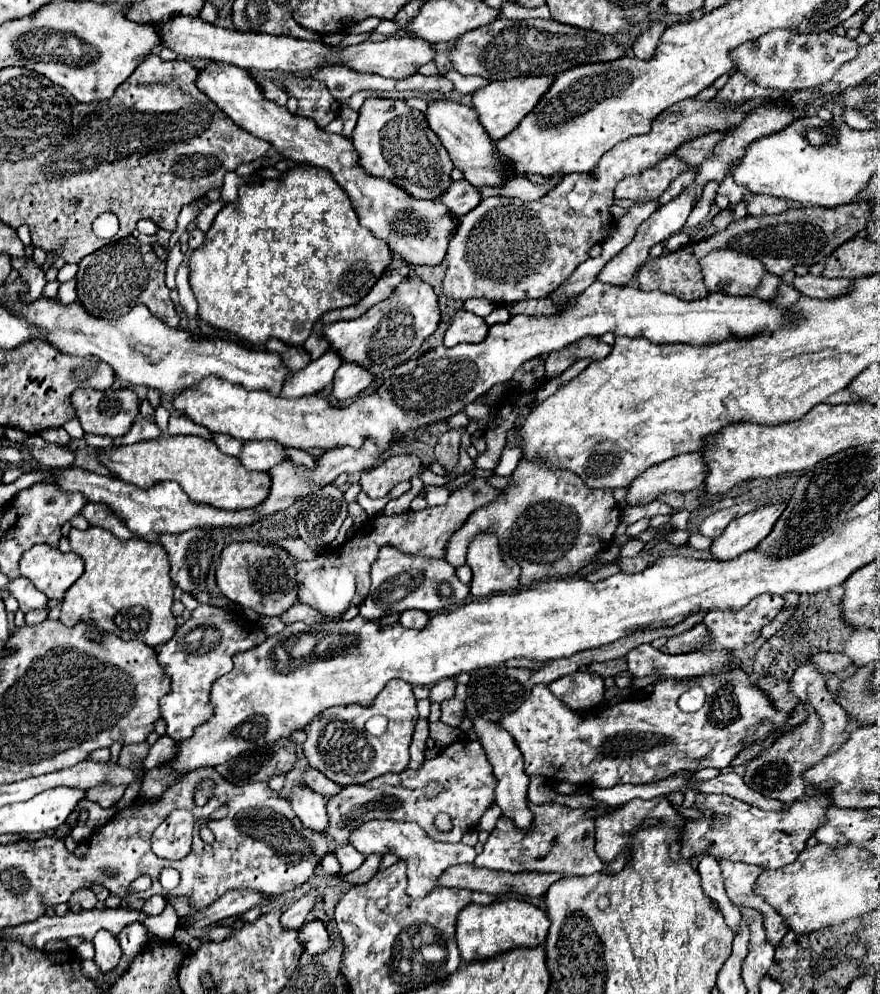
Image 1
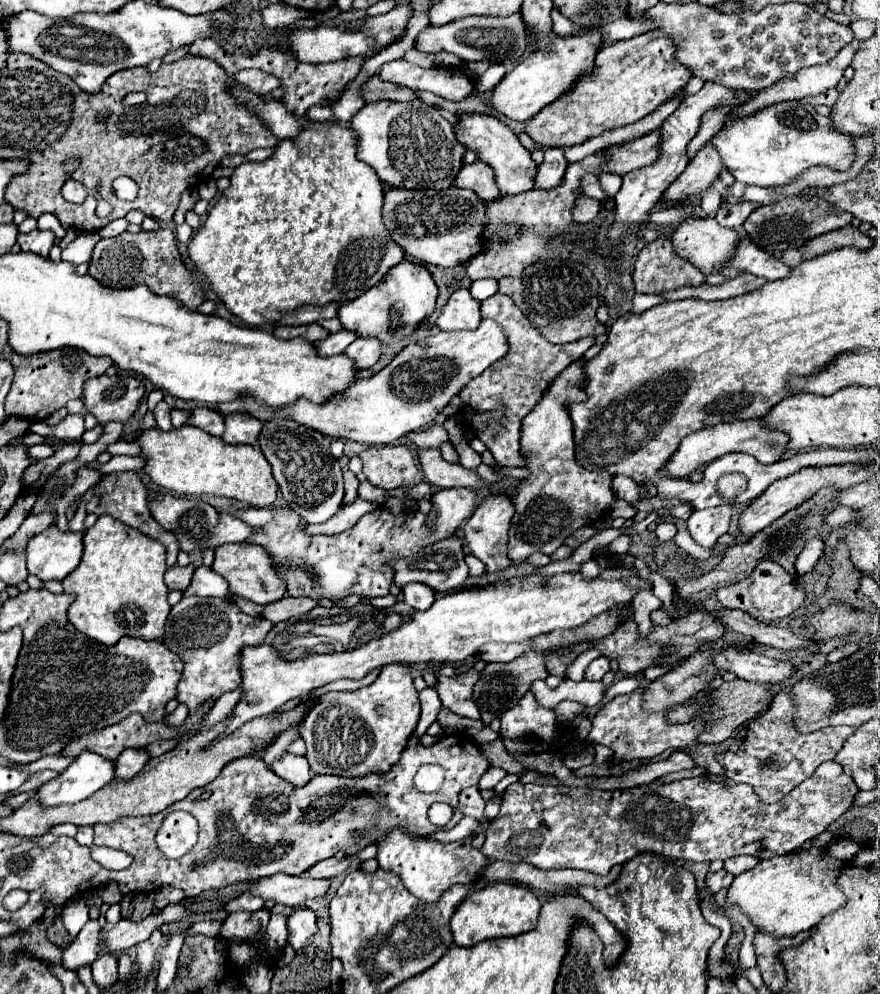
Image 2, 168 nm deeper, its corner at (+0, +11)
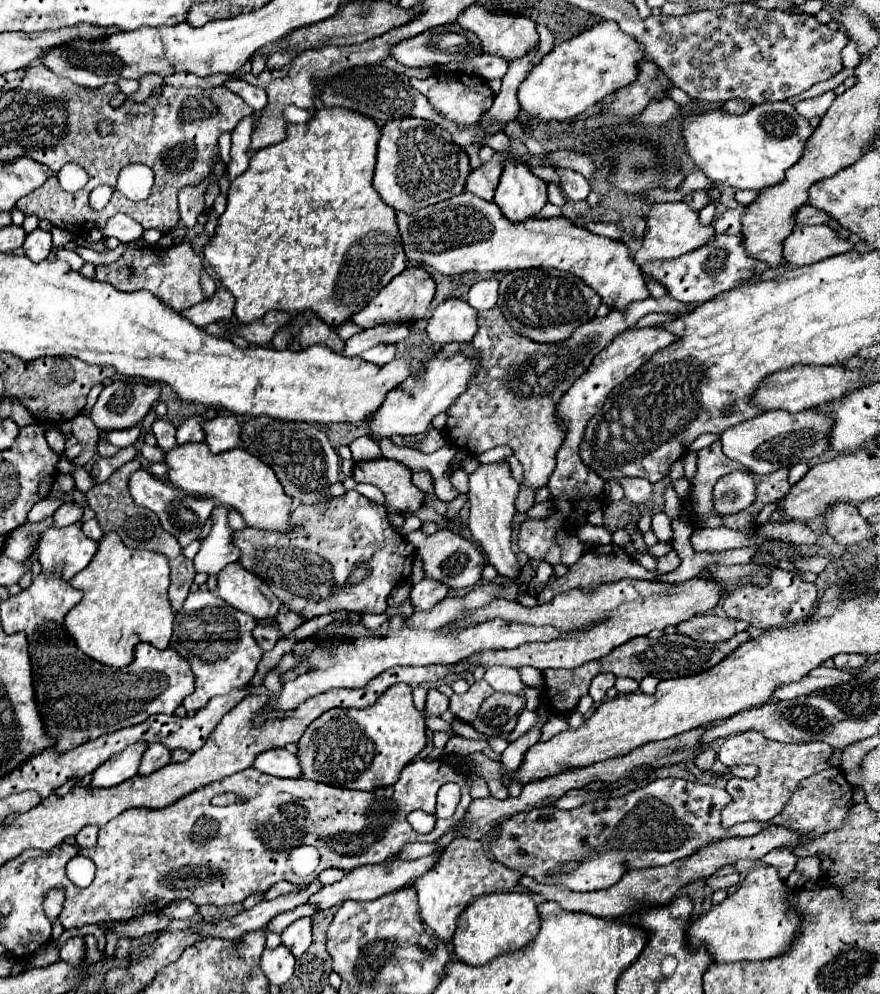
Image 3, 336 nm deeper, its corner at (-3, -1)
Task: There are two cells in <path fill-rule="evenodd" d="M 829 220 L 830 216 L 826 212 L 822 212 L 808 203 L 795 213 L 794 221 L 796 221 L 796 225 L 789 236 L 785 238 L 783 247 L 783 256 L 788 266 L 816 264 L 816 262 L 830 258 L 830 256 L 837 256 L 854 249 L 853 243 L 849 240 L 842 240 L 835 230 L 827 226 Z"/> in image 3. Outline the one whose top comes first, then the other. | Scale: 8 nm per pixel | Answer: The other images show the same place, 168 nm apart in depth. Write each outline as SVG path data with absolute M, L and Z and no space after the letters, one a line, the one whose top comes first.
M805 204L798 212L794 215L794 221L796 225L803 226L814 226L827 223L830 220L830 216L826 212L818 210L818 208L811 206L810 204Z
M795 225L785 238L783 256L790 267L806 266L830 256L850 252L853 247L853 243L842 240L837 232L827 225Z

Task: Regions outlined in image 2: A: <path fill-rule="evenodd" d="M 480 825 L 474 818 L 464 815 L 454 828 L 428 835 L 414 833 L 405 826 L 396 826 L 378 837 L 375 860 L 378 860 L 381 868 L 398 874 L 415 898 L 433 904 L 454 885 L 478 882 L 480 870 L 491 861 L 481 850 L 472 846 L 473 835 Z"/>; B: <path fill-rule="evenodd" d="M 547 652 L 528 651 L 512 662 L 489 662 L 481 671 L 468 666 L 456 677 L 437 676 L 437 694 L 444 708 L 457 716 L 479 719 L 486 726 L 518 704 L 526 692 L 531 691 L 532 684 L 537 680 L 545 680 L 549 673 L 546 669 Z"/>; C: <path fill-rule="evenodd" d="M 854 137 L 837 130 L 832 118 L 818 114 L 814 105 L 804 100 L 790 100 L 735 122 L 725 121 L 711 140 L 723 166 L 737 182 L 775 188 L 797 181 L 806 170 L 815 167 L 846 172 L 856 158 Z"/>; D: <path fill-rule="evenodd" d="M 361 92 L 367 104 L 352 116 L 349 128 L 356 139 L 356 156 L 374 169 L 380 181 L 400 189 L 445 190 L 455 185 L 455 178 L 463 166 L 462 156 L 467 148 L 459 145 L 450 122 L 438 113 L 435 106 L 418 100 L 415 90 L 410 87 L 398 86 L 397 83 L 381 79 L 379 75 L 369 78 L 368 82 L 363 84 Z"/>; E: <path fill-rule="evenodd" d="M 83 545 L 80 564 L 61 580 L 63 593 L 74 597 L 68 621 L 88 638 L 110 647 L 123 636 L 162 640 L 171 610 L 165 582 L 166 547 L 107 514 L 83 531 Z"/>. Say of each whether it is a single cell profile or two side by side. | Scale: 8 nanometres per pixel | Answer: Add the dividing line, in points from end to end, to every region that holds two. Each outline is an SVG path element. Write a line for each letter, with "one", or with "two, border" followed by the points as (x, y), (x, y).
A: two, border (426, 835), (441, 841), (452, 841), (462, 839), (468, 835), (472, 836)
B: two, border (479, 671), (480, 675), (472, 687), (472, 699), (479, 712), (479, 718)
C: one
D: two, border (417, 99), (408, 101), (376, 100), (367, 103)
E: one

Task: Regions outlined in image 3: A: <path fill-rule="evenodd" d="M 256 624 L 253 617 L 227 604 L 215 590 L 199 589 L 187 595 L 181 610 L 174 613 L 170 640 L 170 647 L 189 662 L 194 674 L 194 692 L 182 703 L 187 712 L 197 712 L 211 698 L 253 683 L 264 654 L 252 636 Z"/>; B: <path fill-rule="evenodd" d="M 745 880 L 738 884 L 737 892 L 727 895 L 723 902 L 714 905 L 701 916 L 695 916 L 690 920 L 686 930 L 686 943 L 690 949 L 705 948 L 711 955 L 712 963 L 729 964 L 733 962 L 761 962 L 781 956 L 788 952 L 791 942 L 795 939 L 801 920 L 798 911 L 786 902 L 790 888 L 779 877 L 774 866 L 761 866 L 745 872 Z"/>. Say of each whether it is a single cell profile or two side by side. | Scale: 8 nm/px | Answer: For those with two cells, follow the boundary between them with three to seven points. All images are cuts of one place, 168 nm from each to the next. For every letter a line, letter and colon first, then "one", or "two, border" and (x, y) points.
A: one
B: one

